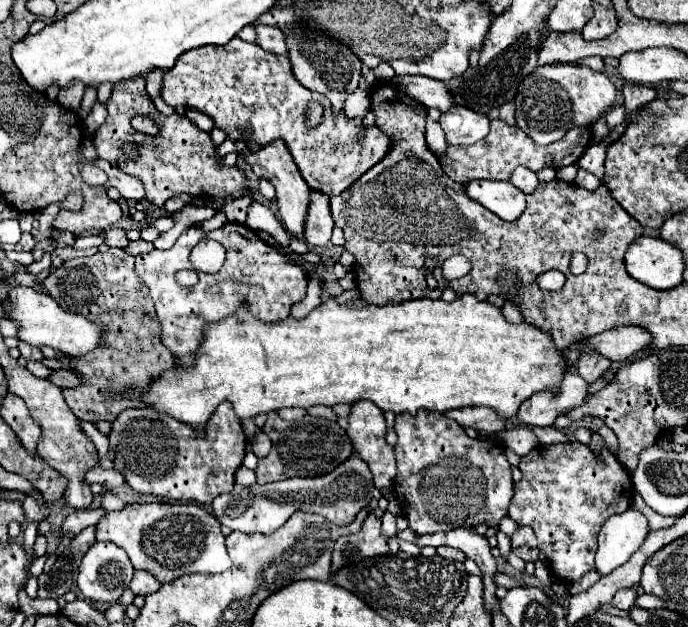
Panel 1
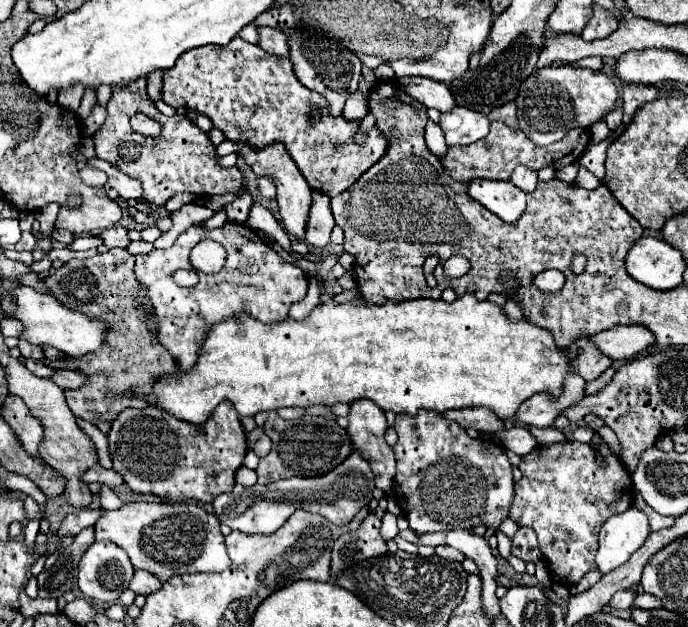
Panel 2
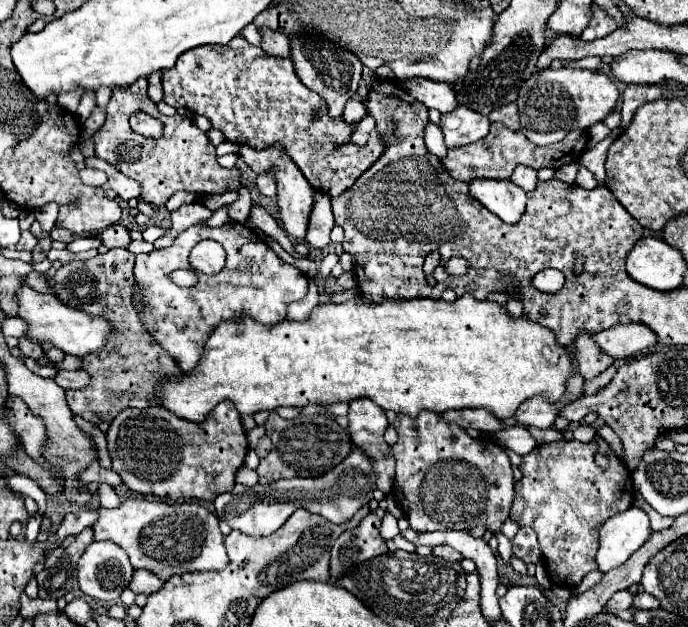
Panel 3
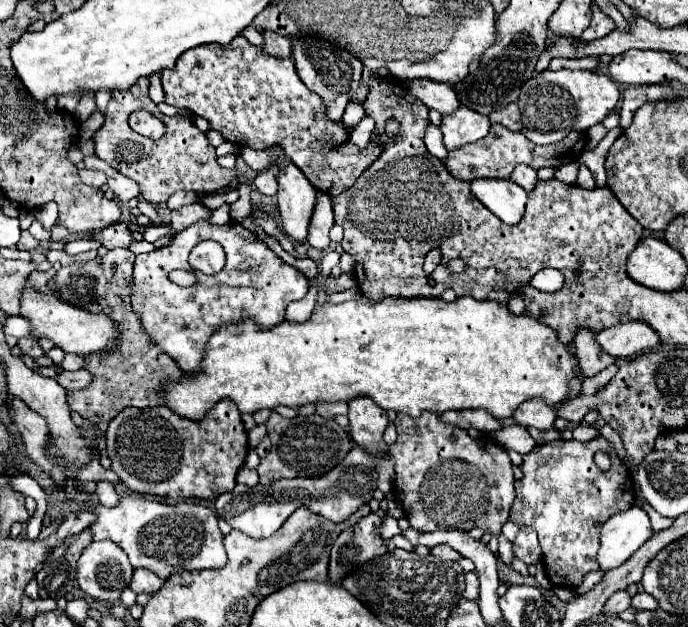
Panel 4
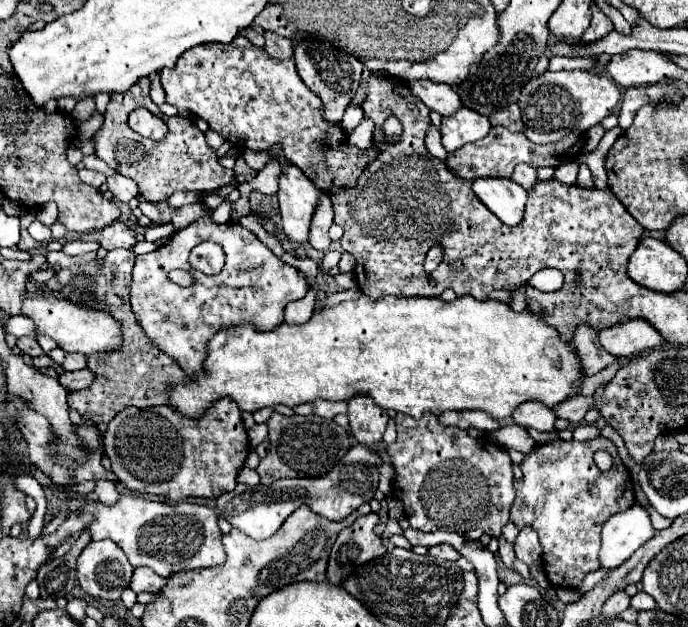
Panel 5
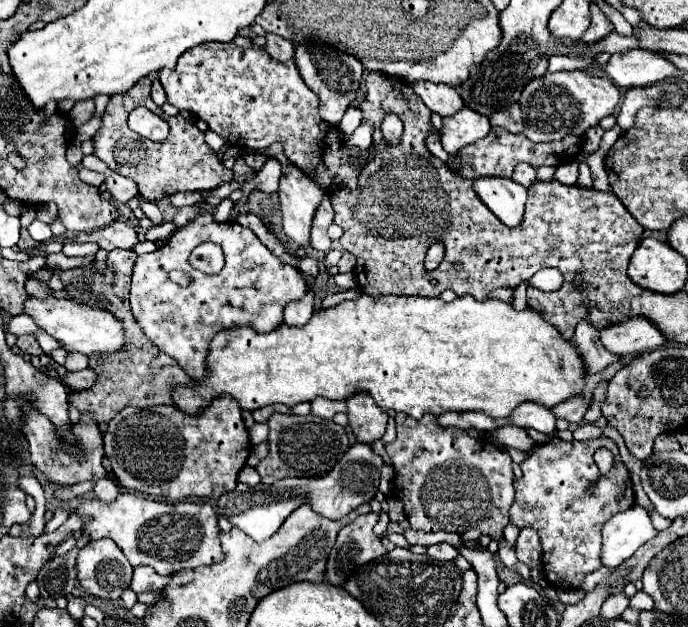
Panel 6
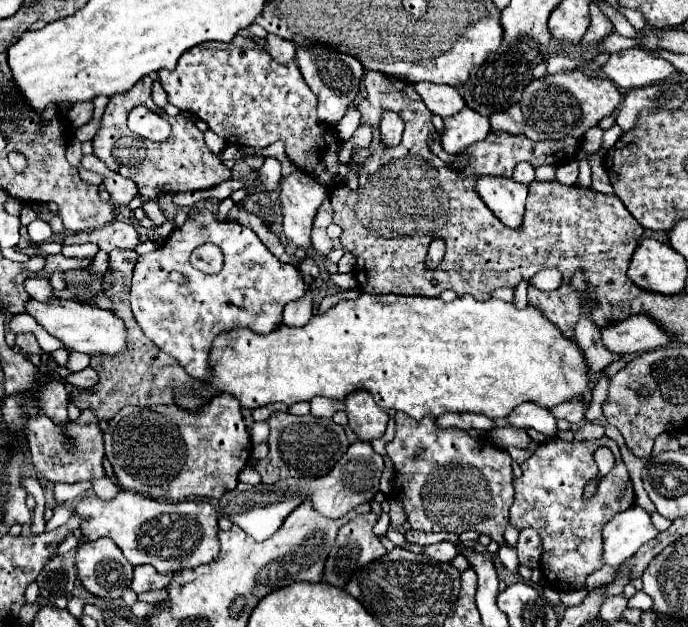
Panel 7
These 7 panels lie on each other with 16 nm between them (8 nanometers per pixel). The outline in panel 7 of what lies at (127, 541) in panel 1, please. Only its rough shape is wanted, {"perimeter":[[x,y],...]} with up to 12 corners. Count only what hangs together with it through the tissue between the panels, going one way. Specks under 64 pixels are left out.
{"perimeter":[[84,496],[90,540],[160,574],[220,560],[210,502]]}

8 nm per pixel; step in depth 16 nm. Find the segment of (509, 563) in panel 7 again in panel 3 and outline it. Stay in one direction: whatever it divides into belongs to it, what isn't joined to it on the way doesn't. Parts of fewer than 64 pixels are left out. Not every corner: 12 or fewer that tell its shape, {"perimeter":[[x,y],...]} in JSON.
{"perimeter":[[498,532],[498,552],[504,562],[510,562],[512,542]]}

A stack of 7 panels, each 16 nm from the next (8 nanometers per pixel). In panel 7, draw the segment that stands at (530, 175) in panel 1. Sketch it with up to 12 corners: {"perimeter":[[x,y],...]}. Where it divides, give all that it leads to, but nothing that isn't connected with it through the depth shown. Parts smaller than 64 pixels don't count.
{"perimeter":[[520,162],[512,180],[530,186],[534,182],[534,166]]}

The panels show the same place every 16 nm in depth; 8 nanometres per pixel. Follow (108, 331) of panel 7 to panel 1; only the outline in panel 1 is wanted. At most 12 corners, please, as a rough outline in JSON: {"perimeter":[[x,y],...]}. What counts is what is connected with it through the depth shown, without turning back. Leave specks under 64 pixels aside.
{"perimeter":[[34,288],[10,292],[18,340],[82,356],[98,324]]}

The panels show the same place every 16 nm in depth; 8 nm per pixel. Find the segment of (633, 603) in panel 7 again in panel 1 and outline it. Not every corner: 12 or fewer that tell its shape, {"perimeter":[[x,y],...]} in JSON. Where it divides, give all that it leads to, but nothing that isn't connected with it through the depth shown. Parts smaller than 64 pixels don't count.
{"perimeter":[[654,594],[636,598],[636,606],[652,610],[664,608],[664,600]]}

